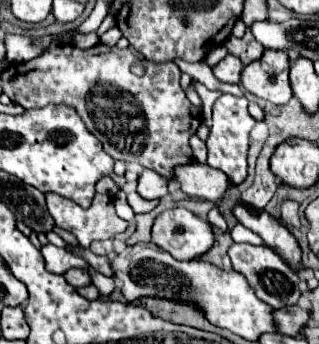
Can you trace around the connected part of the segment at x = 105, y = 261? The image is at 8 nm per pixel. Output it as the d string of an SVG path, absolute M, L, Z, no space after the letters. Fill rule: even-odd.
M67 245L67 249L69 249L73 255L83 257L83 259L85 259L93 269L97 269L99 273L103 273L103 275L113 275L113 271L111 271L111 267L109 267L109 257L93 255L89 249L85 249L85 247L81 247L81 245Z

